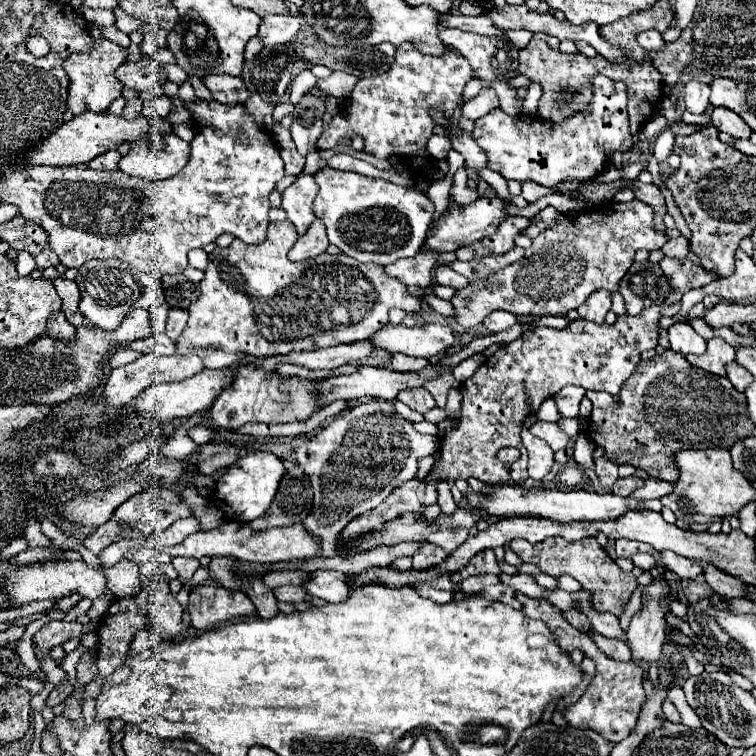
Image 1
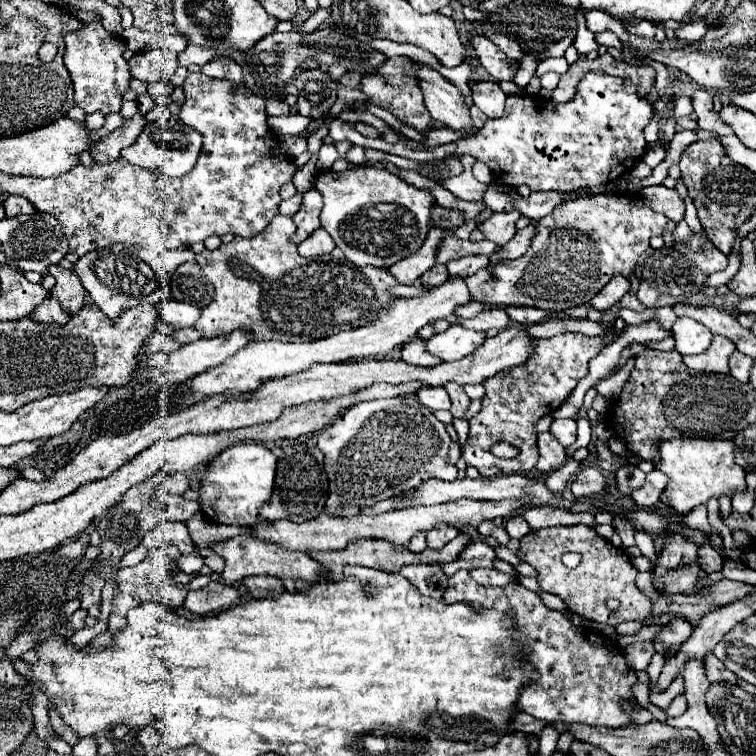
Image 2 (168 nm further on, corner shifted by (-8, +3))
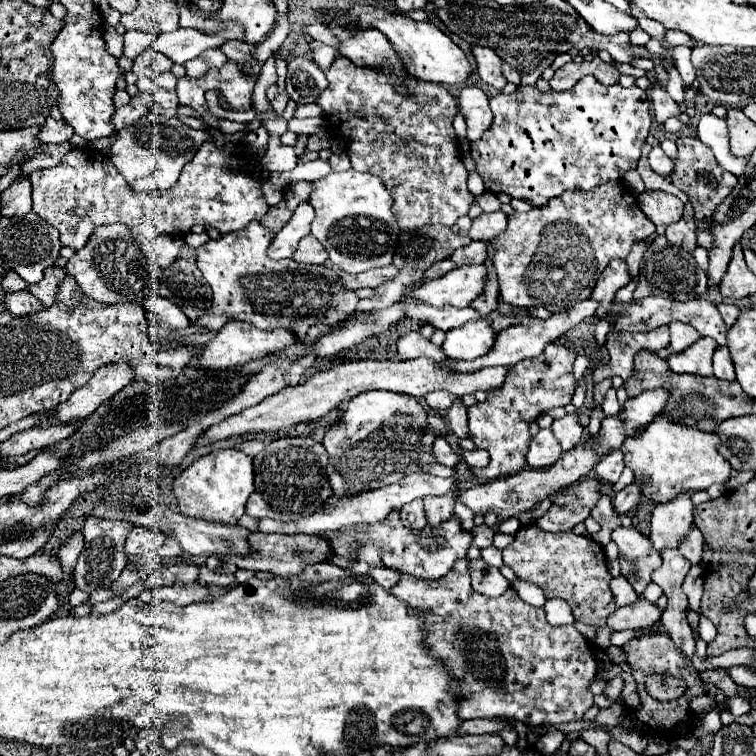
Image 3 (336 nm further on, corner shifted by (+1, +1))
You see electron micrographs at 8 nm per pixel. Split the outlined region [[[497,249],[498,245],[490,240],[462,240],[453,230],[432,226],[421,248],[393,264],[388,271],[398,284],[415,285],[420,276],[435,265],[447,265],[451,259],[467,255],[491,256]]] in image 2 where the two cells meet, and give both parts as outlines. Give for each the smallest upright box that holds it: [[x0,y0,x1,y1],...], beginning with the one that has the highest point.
[[388,226,446,285],[436,230,498,265]]

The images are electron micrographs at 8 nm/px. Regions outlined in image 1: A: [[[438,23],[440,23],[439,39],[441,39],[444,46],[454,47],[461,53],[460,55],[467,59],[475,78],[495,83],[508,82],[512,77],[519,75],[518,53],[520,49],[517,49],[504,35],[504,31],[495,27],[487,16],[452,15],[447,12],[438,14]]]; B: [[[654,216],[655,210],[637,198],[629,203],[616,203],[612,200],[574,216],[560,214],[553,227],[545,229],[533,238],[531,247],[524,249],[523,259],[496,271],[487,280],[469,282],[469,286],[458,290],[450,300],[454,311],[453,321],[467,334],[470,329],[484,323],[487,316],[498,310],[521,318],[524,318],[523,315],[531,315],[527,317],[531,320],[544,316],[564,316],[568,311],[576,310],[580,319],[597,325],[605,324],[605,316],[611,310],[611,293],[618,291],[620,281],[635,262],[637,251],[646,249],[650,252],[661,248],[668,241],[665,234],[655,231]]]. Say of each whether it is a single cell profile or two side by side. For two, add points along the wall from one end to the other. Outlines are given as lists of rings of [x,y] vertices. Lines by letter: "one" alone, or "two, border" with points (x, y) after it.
A: two, border (440, 26), (461, 28), (487, 35), (503, 35)
B: two, border (611, 292), (606, 289), (596, 290), (575, 309)

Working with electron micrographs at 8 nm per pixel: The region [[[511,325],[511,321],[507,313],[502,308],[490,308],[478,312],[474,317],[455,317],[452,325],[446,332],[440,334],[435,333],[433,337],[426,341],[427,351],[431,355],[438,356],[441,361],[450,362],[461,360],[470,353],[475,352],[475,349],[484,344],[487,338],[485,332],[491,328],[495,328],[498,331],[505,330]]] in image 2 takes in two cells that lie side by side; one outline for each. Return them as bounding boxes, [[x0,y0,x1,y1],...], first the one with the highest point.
[[454,306,511,332],[426,321,487,361]]

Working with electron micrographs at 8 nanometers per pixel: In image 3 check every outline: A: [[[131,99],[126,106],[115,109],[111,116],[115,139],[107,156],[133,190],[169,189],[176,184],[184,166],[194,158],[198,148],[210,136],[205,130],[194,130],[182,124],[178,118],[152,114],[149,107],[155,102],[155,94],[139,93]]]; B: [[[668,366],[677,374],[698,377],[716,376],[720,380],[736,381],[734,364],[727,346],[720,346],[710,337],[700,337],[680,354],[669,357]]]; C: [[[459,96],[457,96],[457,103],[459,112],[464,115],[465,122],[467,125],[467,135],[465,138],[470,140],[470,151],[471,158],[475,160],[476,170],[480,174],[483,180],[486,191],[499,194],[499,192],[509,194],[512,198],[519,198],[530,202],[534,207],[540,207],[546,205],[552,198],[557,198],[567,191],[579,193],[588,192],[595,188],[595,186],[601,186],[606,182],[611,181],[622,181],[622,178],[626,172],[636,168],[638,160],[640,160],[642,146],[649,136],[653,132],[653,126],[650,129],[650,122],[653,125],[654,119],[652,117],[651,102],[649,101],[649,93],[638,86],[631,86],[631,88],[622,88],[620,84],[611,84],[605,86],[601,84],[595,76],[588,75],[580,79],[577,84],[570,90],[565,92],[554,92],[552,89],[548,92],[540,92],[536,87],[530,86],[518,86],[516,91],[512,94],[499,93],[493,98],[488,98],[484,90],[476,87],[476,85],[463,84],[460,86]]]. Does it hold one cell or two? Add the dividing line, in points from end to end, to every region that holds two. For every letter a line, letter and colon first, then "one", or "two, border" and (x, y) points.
A: two, border (148, 111), (131, 123), (115, 133)
B: two, border (717, 345), (712, 354), (713, 374)
C: two, border (489, 99), (488, 104), (492, 113), (490, 125), (477, 139), (471, 141)

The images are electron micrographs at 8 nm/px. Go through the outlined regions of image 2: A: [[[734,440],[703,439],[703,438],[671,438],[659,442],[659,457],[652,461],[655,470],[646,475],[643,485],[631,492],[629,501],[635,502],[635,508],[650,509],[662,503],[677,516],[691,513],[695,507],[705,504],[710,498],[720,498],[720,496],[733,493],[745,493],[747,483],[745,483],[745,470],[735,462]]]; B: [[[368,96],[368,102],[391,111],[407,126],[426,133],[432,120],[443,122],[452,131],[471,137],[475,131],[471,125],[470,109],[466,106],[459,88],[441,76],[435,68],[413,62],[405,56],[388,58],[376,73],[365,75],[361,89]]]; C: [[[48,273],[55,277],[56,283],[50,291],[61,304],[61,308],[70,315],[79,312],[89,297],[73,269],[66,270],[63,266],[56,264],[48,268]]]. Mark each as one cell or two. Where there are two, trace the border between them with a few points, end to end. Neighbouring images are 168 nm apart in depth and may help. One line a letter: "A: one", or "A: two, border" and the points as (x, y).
A: two, border (655, 469), (660, 469), (667, 477), (666, 485), (658, 498), (660, 502)
B: two, border (413, 62), (415, 68), (414, 76), (418, 87), (422, 91), (422, 102), (432, 119)
C: one

